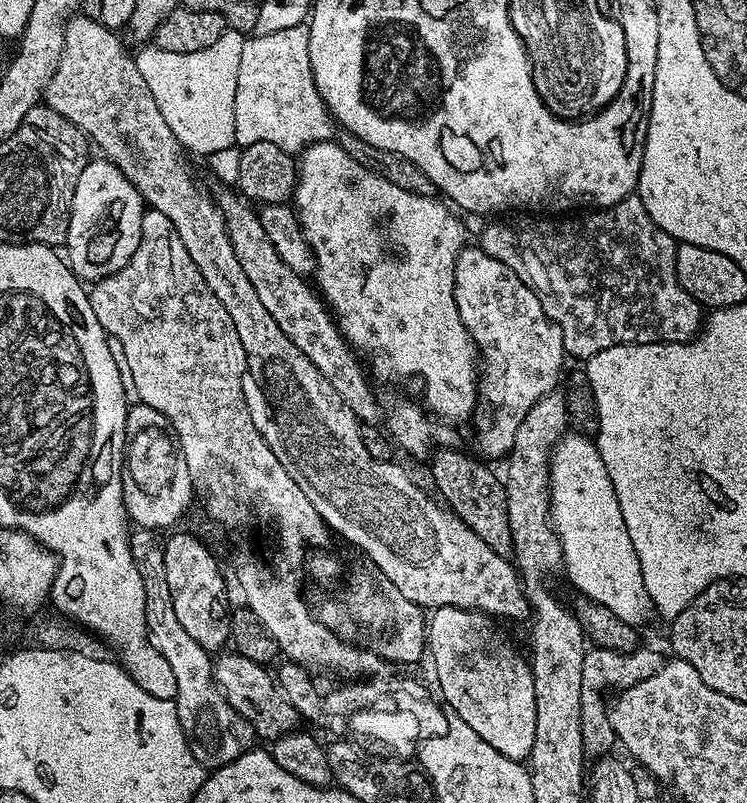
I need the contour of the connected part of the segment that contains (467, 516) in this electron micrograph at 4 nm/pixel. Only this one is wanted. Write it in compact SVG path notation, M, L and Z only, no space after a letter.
M438 448L430 456L430 480L433 485L436 483L436 488L440 491L439 499L463 524L470 526L470 530L474 530L474 534L478 534L478 538L482 538L486 546L498 553L507 553L512 547L512 535L506 514L506 490L503 479L497 473L495 476L487 468L489 465L479 459L471 460L452 448Z

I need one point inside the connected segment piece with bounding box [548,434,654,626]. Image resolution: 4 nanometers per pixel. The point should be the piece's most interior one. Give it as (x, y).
(598, 555)

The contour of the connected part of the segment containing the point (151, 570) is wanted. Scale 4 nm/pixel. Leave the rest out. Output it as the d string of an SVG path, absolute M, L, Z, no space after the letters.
M136 528L130 536L130 550L142 576L142 586L146 590L146 626L148 641L170 662L174 669L174 684L178 710L178 722L186 734L186 742L205 769L221 768L244 752L249 752L257 743L256 730L246 722L246 718L238 715L226 702L224 693L216 686L212 677L213 657L190 634L186 634L182 622L174 614L174 602L170 594L170 586L166 586L166 562L164 561L164 545L161 537L153 529Z

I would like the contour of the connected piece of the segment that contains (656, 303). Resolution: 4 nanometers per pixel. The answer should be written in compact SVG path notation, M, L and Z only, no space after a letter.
M636 194L622 198L622 202L614 206L597 208L588 214L588 217L584 217L584 214L577 215L580 217L576 221L564 220L568 218L537 218L532 214L520 214L515 218L496 218L488 222L493 224L488 224L481 230L478 247L486 254L490 254L490 258L498 258L502 266L510 266L510 270L514 270L514 274L518 274L518 278L522 278L522 282L526 282L526 286L534 290L538 302L542 302L542 310L554 321L558 330L562 330L564 351L569 357L587 358L619 344L685 344L693 339L702 327L702 306L694 297L686 294L686 290L682 290L676 277L677 240L666 234L666 230L659 228L654 218L650 218L650 214L646 214L646 206L642 206L640 197Z

